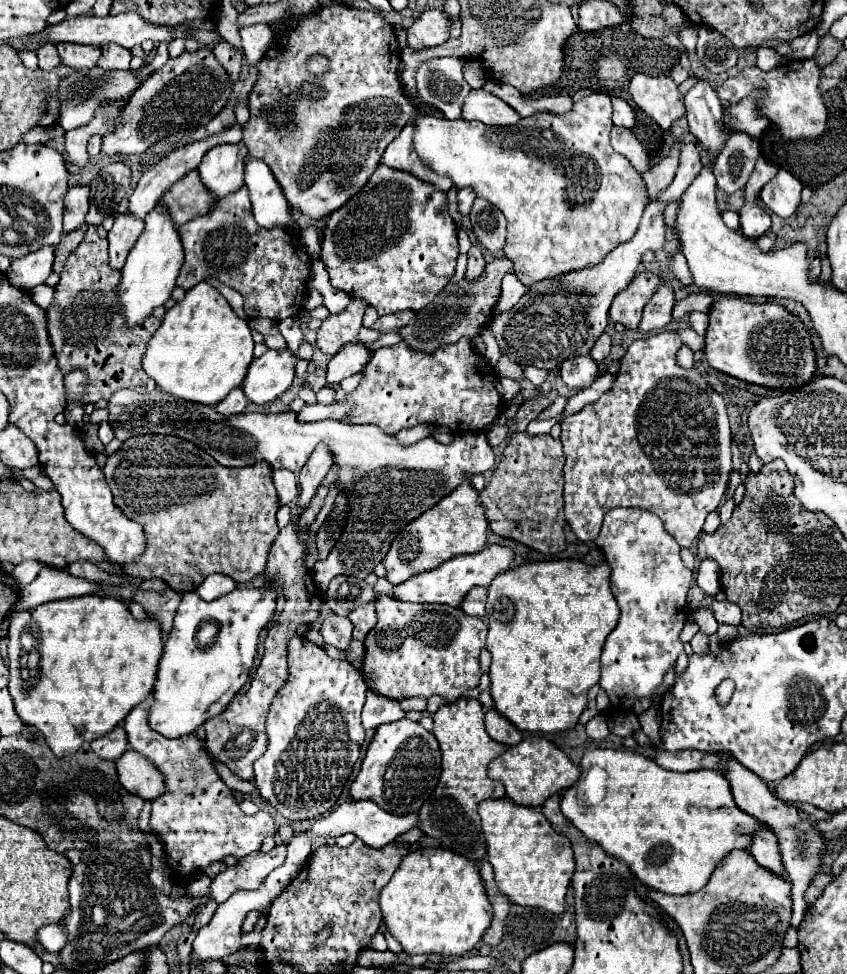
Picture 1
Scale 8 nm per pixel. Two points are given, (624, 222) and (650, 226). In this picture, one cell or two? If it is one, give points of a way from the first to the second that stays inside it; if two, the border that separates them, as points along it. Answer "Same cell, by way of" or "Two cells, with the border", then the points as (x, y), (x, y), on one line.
Two cells, with the border (565, 275), (599, 264), (608, 255), (608, 252), (611, 252), (624, 242), (629, 242), (636, 235), (648, 202)

